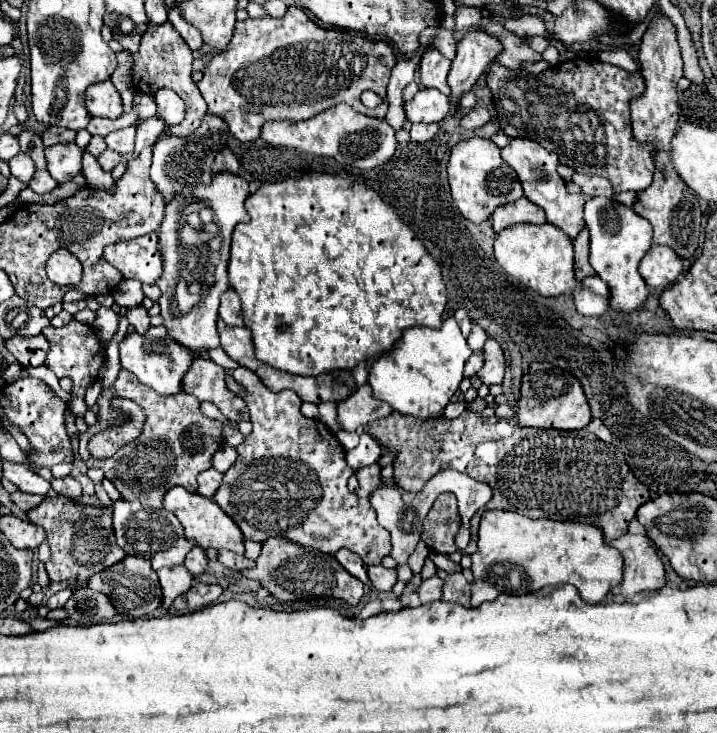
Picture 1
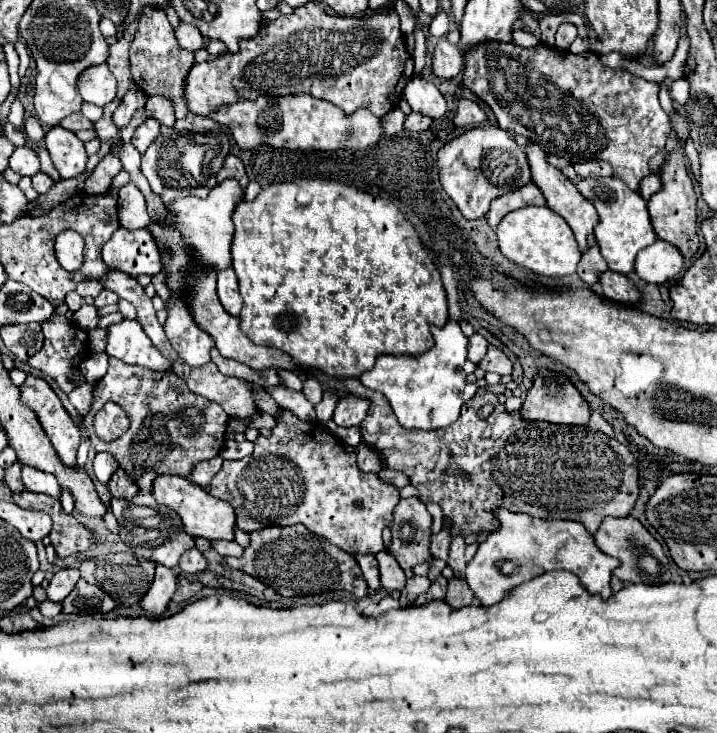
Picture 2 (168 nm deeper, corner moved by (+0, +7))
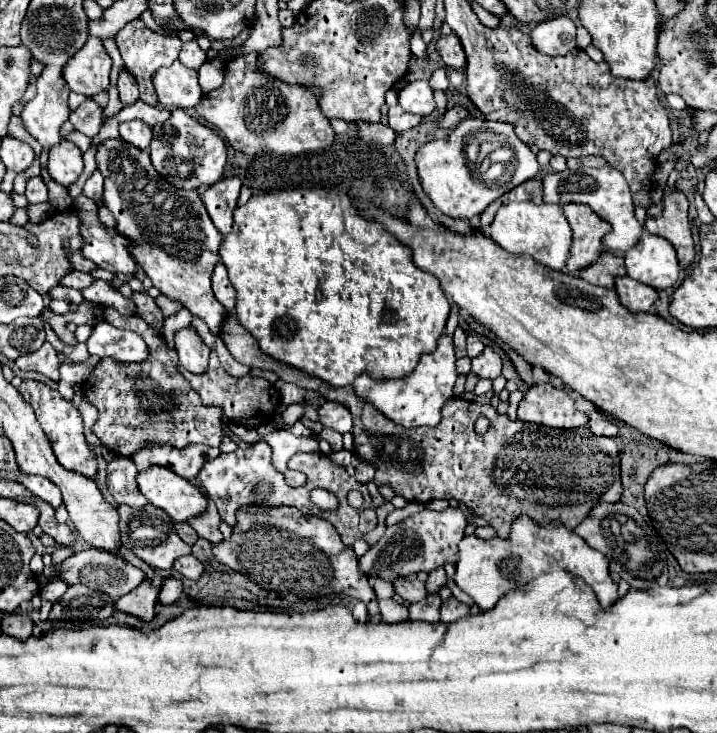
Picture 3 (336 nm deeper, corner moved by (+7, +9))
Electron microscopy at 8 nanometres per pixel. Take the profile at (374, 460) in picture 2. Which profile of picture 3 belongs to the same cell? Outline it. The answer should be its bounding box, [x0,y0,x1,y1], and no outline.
[355,460,375,484]

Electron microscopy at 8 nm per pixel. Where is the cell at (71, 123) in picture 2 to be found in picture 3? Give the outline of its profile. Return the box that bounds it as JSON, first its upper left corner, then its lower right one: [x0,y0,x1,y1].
[69,98,103,138]

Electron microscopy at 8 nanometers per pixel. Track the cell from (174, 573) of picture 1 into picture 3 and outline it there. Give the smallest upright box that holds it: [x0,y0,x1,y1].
[115,578,159,620]

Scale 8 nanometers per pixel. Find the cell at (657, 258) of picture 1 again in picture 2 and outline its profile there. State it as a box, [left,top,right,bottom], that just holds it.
[636,240,684,284]

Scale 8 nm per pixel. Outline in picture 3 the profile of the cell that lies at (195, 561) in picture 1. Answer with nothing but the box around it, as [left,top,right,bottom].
[173,556,203,580]

